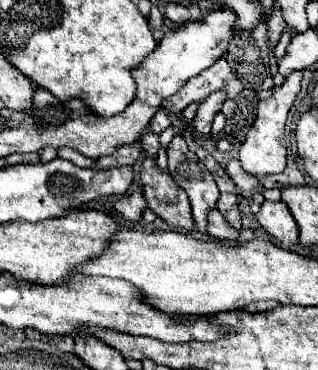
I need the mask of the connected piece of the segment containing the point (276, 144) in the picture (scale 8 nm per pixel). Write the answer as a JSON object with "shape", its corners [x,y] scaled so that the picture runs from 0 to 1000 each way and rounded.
{"shape":[[[950,192],[912,197],[912,208],[899,208],[899,219],[881,235],[868,235],[843,268],[811,278],[811,316],[805,316],[792,349],[774,359],[774,381],[755,392],[755,408],[748,408],[748,430],[774,468],[824,484],[836,473],[887,468],[899,457],[899,397],[887,386],[893,332],[899,332],[906,300],[931,268],[931,257],[943,251],[943,219],[950,219]]]}

